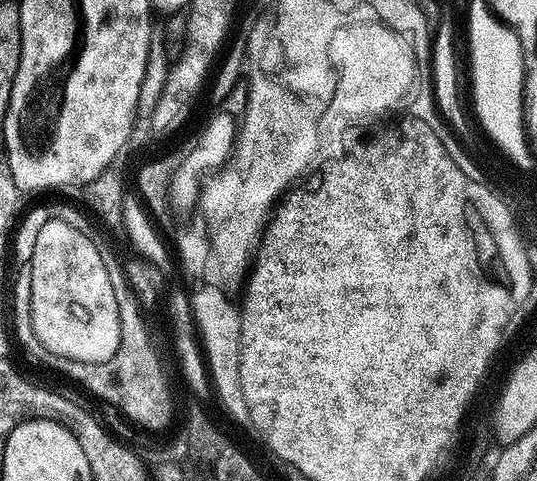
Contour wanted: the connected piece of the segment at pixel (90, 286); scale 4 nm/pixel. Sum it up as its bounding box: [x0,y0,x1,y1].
[29,223,121,361]

